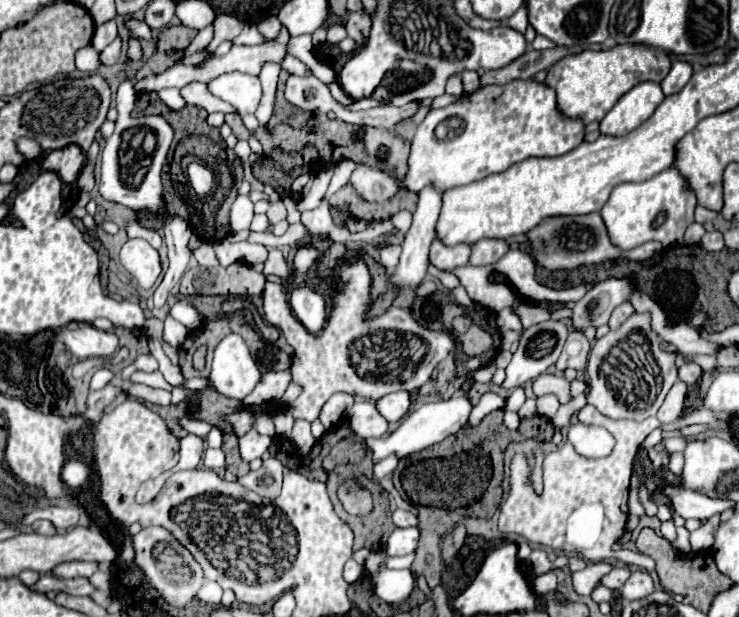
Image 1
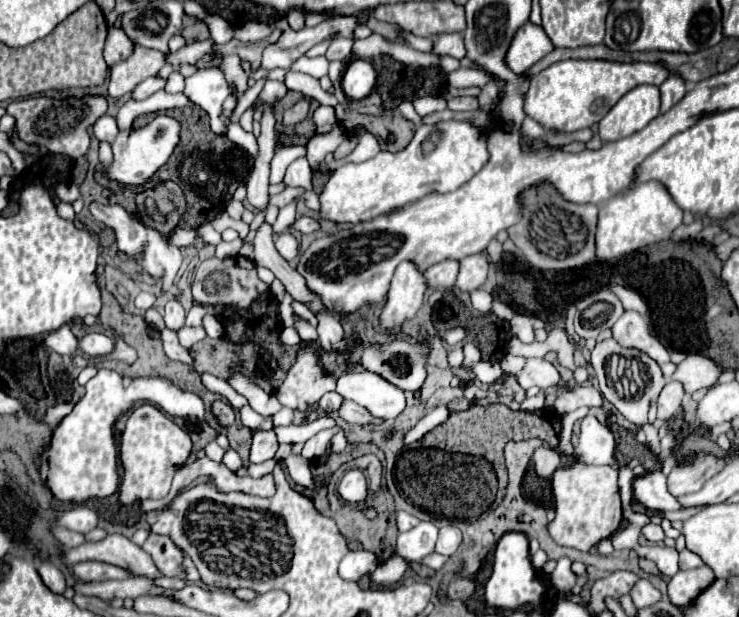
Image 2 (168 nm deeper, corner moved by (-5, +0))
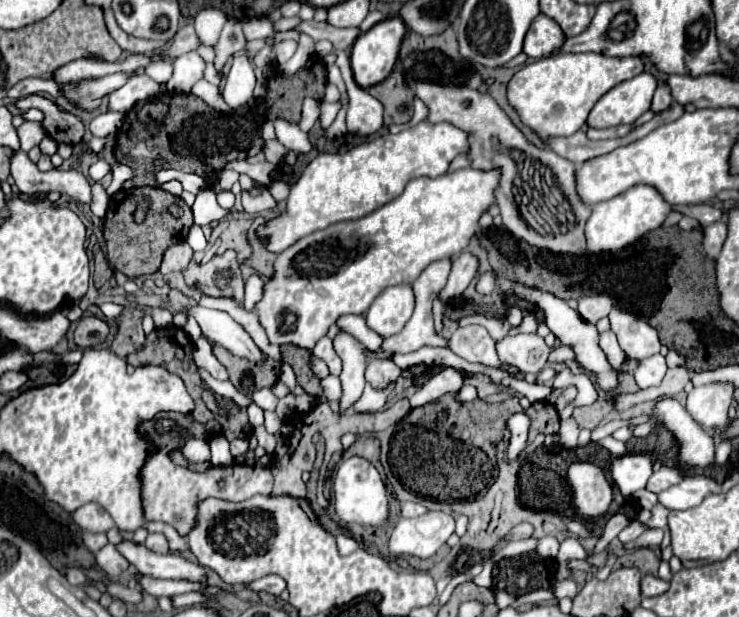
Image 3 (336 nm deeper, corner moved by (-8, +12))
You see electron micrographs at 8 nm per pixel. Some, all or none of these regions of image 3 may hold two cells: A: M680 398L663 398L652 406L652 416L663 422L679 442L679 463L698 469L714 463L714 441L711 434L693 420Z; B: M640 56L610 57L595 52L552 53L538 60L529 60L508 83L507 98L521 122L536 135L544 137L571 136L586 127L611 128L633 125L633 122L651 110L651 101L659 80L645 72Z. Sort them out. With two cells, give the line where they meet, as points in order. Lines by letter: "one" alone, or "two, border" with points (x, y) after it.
A: one
B: two, border (644, 72), (614, 85), (591, 108), (586, 119), (586, 125)

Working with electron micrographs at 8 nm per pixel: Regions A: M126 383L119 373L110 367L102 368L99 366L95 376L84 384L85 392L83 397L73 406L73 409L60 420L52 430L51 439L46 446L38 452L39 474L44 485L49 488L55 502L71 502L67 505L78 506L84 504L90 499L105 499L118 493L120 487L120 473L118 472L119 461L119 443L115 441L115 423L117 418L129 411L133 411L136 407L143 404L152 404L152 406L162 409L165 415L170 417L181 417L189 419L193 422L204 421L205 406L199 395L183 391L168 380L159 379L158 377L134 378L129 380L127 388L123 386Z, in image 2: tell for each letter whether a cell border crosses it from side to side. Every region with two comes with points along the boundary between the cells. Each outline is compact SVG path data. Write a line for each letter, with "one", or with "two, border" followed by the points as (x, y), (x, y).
A: one

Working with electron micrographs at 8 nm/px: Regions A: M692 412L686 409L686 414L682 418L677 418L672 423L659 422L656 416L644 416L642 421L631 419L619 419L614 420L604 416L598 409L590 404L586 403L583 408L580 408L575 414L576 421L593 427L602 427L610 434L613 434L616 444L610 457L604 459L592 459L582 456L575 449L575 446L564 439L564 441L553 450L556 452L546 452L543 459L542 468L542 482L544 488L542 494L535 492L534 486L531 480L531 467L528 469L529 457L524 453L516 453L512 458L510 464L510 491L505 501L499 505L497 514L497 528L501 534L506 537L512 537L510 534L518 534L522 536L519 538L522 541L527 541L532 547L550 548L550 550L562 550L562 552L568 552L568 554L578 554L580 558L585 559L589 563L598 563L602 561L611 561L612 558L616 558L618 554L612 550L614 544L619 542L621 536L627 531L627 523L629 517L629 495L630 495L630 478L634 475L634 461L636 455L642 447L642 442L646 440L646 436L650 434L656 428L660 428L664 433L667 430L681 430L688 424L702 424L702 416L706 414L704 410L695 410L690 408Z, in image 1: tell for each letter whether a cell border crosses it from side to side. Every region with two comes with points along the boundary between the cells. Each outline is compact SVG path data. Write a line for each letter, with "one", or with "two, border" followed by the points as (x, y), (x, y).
A: one

